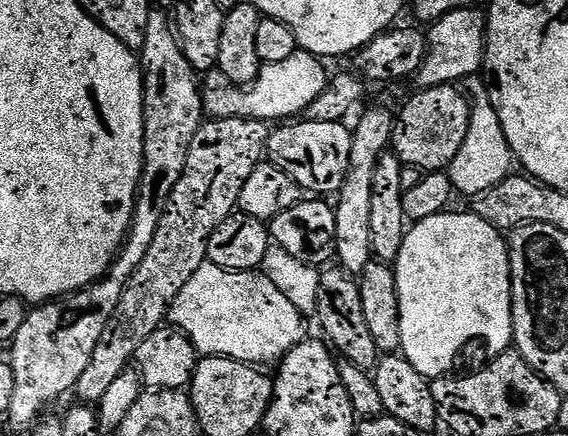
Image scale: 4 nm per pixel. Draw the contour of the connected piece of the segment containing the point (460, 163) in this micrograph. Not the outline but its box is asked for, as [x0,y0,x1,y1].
[448,94,512,197]

